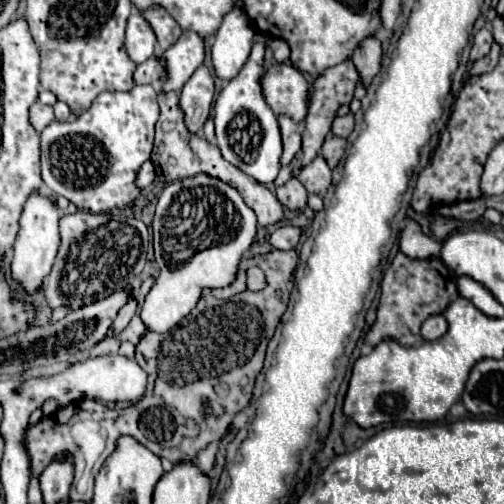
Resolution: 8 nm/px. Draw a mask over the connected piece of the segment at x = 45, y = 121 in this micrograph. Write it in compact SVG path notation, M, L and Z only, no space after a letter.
M36 102L30 108L30 124L34 126L36 132L42 132L50 122L54 122L54 112L52 106L46 106L42 102Z

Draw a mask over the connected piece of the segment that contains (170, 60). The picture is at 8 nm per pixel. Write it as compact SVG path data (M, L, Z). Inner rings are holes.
M182 32L182 36L166 48L158 60L166 70L162 92L178 92L204 62L204 40L196 32Z

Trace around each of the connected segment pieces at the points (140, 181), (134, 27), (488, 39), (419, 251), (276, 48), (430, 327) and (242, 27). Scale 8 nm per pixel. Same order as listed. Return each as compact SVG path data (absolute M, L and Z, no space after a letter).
M144 162L144 166L140 166L138 174L136 174L136 186L140 186L140 190L148 188L156 178L156 172L154 172L154 166L152 162Z
M132 12L132 16L128 18L128 26L126 26L126 50L128 56L140 64L144 60L148 60L154 54L154 46L156 46L156 36L150 28L150 24L142 18L140 12Z
M480 30L474 38L472 38L472 48L470 48L470 60L474 62L474 60L478 60L478 58L482 58L482 56L486 56L488 52L490 52L490 46L492 46L492 42L494 42L494 38L492 38L492 34L488 32L488 30Z
M404 218L404 228L400 234L400 250L410 258L430 258L436 250L442 248L442 242L424 234L420 224L412 218Z
M274 38L274 40L270 42L270 48L272 48L272 52L274 52L276 62L286 62L286 60L288 60L288 56L290 56L290 46L288 46L288 42L284 42L282 38Z
M436 314L436 316L432 316L432 318L428 318L428 320L424 322L424 326L422 326L422 336L424 336L426 340L438 340L438 338L446 332L446 328L448 328L446 318L444 318L442 314Z
M234 6L234 10L224 16L224 22L216 32L212 46L212 64L220 80L232 80L240 72L244 62L248 60L252 36L254 26L250 18L242 8Z

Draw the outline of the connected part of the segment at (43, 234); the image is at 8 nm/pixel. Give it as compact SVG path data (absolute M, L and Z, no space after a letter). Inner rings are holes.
M38 192L28 198L20 218L20 230L14 242L14 256L10 262L10 274L26 294L34 294L44 284L44 278L50 274L50 268L54 264L58 246L60 246L58 220L60 220L60 214L46 194Z

